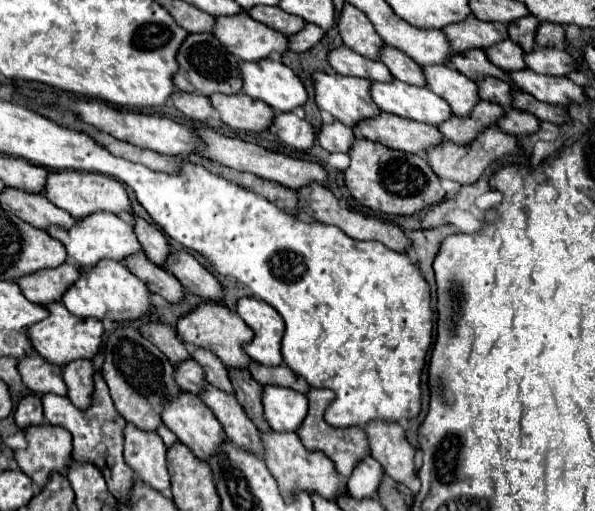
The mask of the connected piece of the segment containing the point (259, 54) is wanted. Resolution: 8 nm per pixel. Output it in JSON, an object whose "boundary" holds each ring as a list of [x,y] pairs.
{"boundary":[[[246,10],[232,16],[216,16],[212,34],[226,46],[226,50],[246,62],[268,58],[272,52],[286,52],[286,36],[250,18]]]}

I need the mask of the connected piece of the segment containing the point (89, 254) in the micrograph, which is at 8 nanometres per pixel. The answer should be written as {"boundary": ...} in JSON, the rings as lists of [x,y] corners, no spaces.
{"boundary":[[[112,212],[88,214],[88,216],[80,218],[80,220],[76,220],[76,224],[72,228],[62,228],[62,226],[52,224],[50,228],[46,228],[46,232],[64,244],[66,254],[78,266],[92,266],[102,258],[124,262],[126,256],[130,256],[134,252],[142,252],[142,246],[138,244],[138,238],[134,236],[132,226],[126,220],[122,220],[120,216],[112,214]]]}

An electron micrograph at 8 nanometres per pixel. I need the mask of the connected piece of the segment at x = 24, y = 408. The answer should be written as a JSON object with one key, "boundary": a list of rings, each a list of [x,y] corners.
{"boundary":[[[28,394],[28,396],[22,396],[16,404],[16,412],[14,412],[14,418],[16,418],[16,426],[18,428],[26,428],[30,424],[44,424],[44,414],[42,414],[42,404],[40,404],[40,398],[34,396],[34,394]]]}

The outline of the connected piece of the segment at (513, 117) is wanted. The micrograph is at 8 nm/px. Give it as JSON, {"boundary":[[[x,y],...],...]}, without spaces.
{"boundary":[[[506,110],[504,118],[500,118],[496,122],[496,126],[500,130],[504,130],[506,134],[512,136],[524,136],[524,134],[532,134],[538,130],[538,118],[530,112],[522,112],[522,110]]]}

